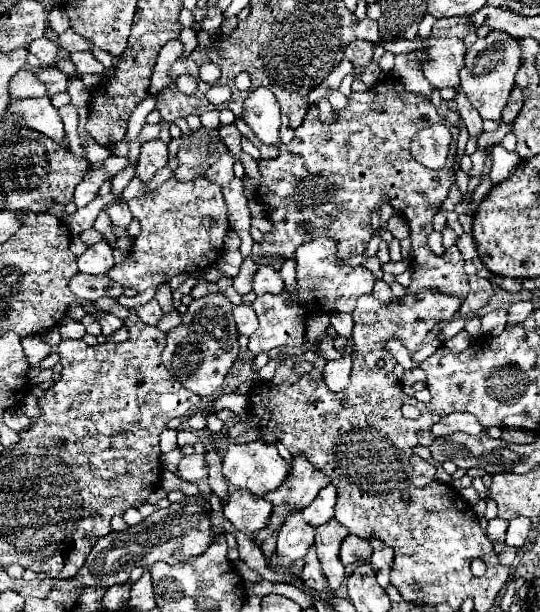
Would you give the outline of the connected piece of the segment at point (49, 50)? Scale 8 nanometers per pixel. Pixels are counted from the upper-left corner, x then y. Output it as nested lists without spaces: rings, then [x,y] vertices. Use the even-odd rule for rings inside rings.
[[[42,37],[42,39],[36,39],[28,45],[28,51],[34,53],[44,65],[54,65],[56,59],[58,59],[58,45],[52,43],[50,39]]]

